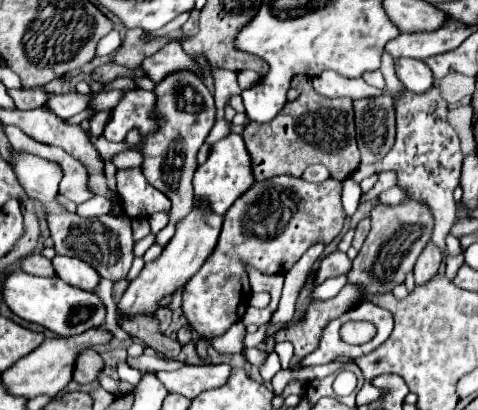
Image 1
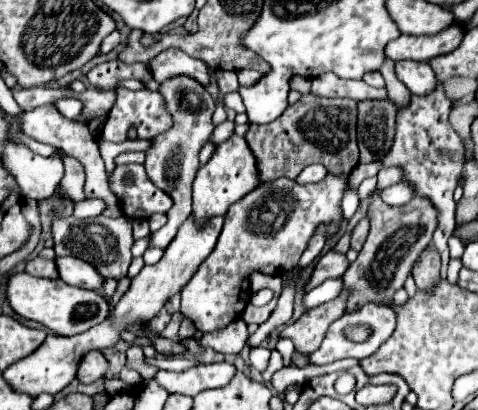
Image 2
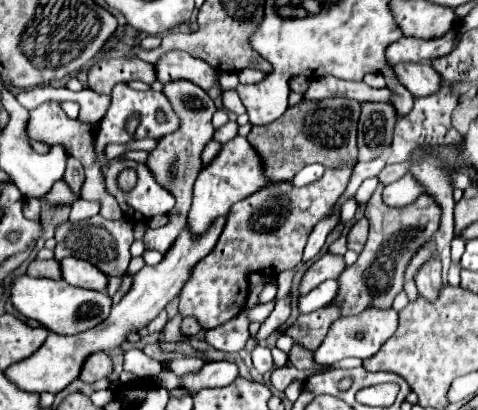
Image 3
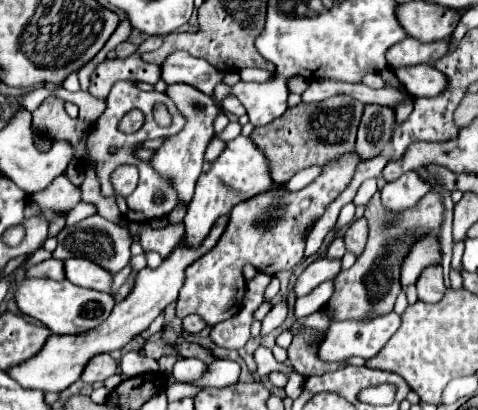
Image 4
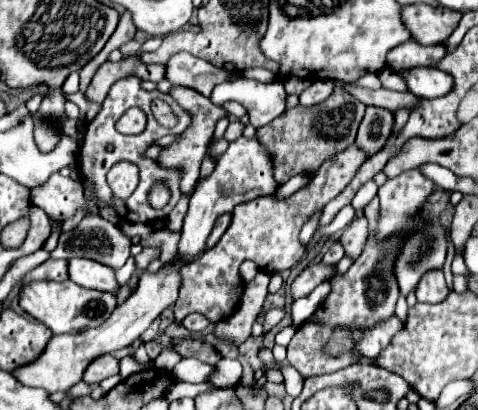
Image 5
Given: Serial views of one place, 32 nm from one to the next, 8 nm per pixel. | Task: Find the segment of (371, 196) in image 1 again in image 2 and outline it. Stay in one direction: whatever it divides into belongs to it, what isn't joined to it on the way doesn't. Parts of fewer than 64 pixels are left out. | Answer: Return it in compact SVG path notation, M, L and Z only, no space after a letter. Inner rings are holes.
M382 168L378 172L378 184L376 184L376 192L384 190L392 184L396 184L400 180L400 168Z

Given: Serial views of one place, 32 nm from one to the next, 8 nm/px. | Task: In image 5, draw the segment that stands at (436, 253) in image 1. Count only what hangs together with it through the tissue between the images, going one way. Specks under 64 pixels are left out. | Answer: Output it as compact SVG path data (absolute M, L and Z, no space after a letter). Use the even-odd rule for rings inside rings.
M430 270L422 276L420 284L416 286L416 296L418 302L428 302L428 304L436 304L440 300L444 300L444 296L448 296L448 286L444 282L444 274L442 270Z

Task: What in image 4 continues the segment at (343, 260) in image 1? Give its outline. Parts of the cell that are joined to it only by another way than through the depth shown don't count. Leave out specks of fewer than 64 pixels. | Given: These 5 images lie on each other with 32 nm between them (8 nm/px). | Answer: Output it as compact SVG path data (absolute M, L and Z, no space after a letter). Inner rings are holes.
M322 256L318 260L314 260L304 274L298 278L296 282L296 296L306 296L310 294L318 284L322 284L324 280L334 280L342 270L342 260L334 260L328 256Z

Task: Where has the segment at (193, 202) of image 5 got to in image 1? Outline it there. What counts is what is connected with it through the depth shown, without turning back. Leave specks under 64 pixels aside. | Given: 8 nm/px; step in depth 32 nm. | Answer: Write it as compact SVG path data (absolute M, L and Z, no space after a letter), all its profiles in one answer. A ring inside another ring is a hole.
M228 134L226 138L212 144L208 160L202 166L198 166L198 170L194 174L196 198L208 200L212 212L216 212L216 214L224 214L234 204L234 200L240 198L242 192L248 190L252 184L254 184L254 180L252 180L248 152L244 148L242 136L238 136L238 134Z

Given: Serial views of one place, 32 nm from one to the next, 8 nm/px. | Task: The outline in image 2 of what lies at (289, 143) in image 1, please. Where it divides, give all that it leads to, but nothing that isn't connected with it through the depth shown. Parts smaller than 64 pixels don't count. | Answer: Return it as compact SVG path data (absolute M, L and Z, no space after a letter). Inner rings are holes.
M302 76L292 78L292 88L302 92L300 100L296 104L288 104L272 124L250 124L244 136L256 158L258 178L296 178L308 164L316 162L324 164L330 174L350 174L358 164L356 102L348 98L314 96L310 92L310 80Z

